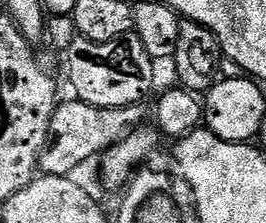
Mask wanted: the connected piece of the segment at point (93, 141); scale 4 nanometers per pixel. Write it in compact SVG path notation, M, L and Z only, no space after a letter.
M71 100L72 102L61 101L56 107L54 116L50 120L50 128L48 129L48 144L46 149L40 154L40 164L38 167L41 175L49 178L67 178L75 175L75 170L79 166L84 166L88 161L99 159L105 150L108 150L114 144L118 144L133 130L141 129L145 125L144 122L144 106L135 102L129 106L122 108L98 108L91 106L79 100Z

